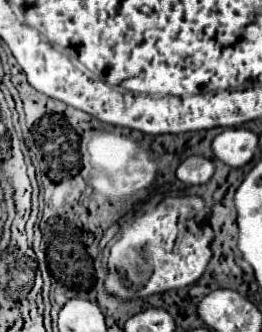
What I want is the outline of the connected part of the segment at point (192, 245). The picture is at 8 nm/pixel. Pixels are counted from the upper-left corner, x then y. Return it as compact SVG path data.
M196 196L164 198L142 218L130 218L120 228L120 238L110 248L104 290L120 300L134 300L194 284L204 274L212 256L212 228L204 222L206 210L202 198Z

